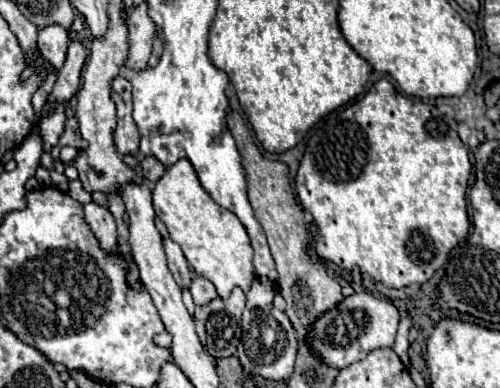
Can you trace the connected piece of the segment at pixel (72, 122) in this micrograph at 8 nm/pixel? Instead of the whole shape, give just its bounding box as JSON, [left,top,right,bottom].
[58,117,88,151]

